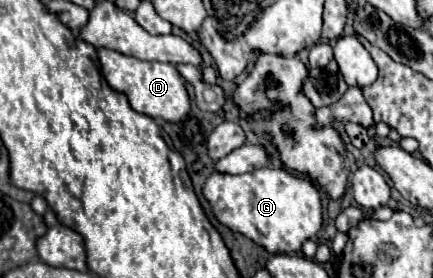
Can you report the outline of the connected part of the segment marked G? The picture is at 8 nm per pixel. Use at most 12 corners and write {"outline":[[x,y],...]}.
{"outline":[[284,169],[214,171],[222,225],[272,255],[322,229],[316,185]]}

